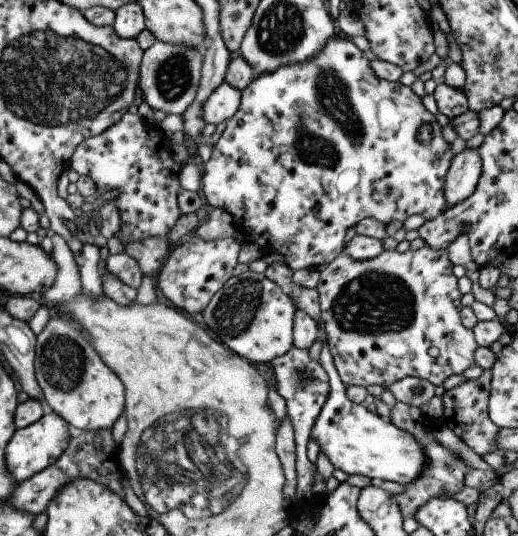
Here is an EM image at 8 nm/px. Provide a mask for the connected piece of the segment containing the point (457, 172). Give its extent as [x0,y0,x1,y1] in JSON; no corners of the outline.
[445,148,481,207]

